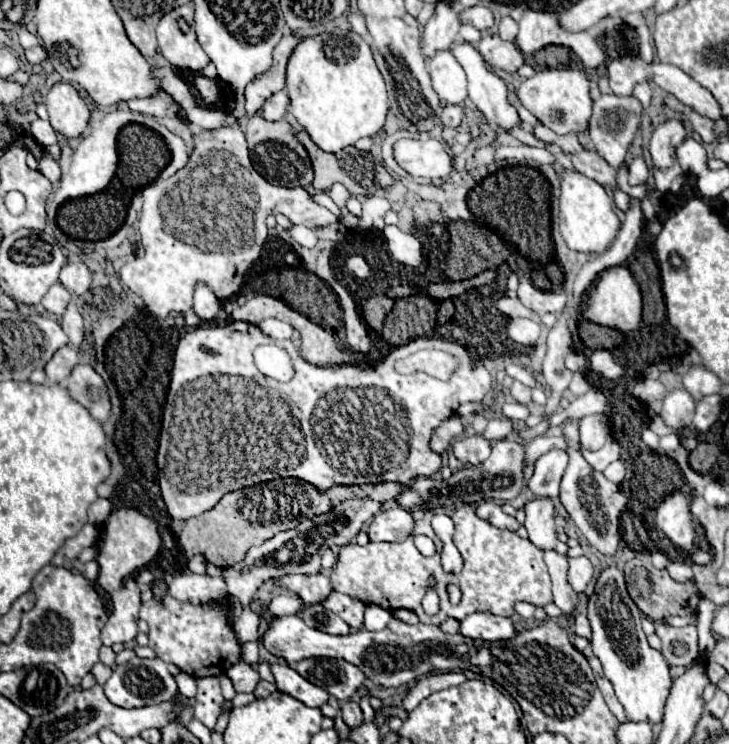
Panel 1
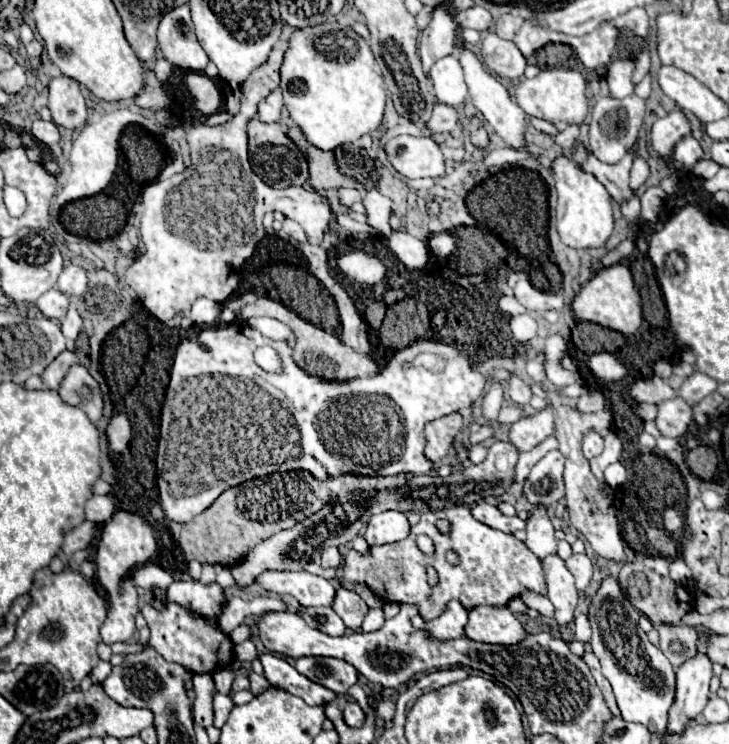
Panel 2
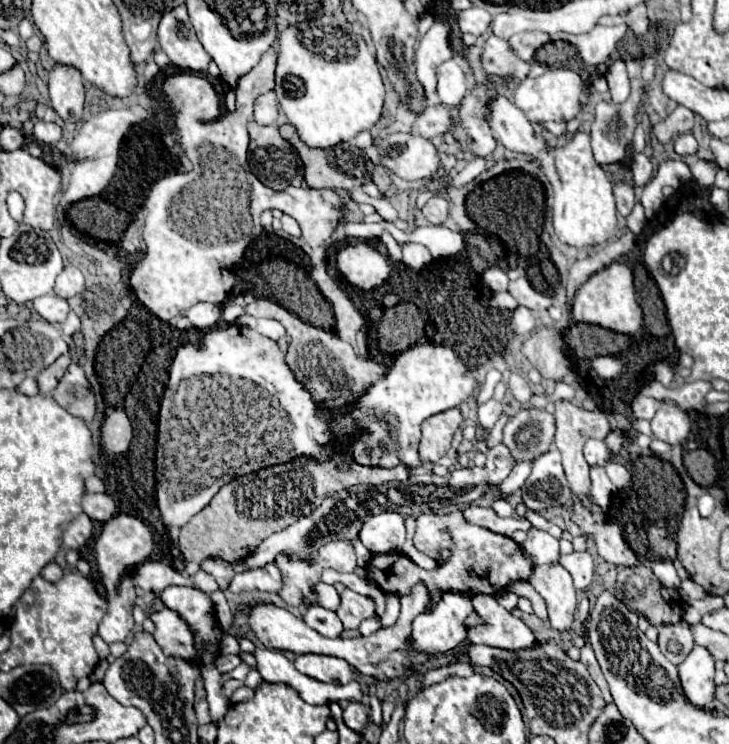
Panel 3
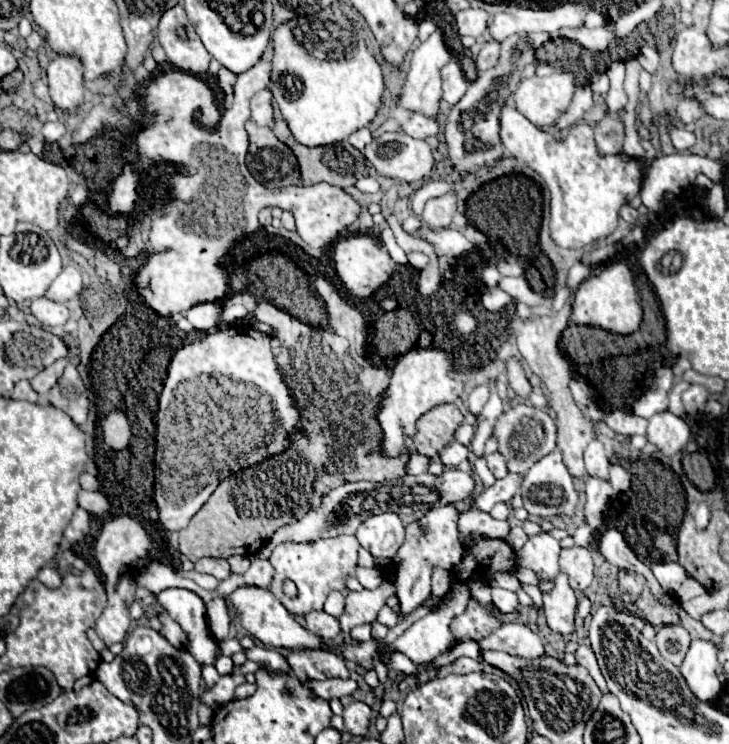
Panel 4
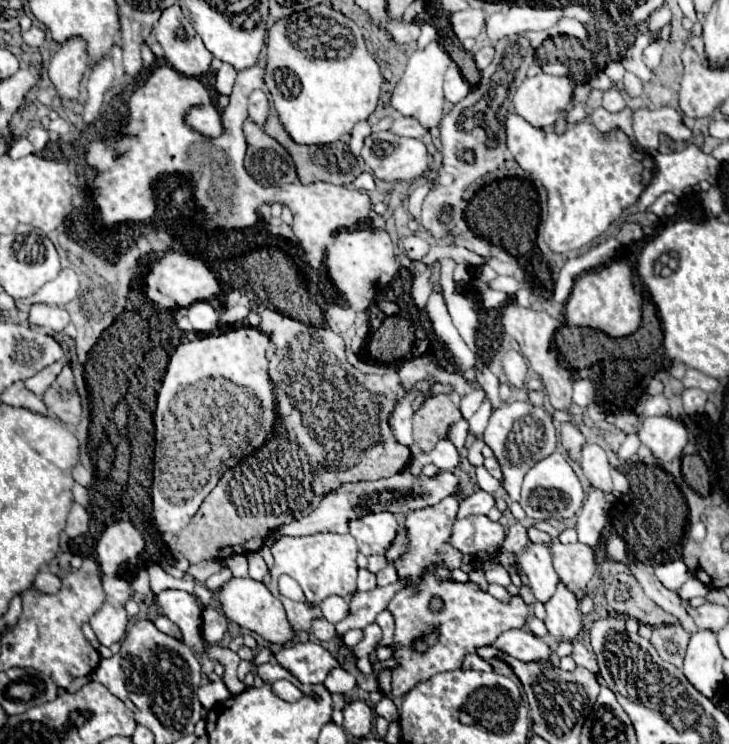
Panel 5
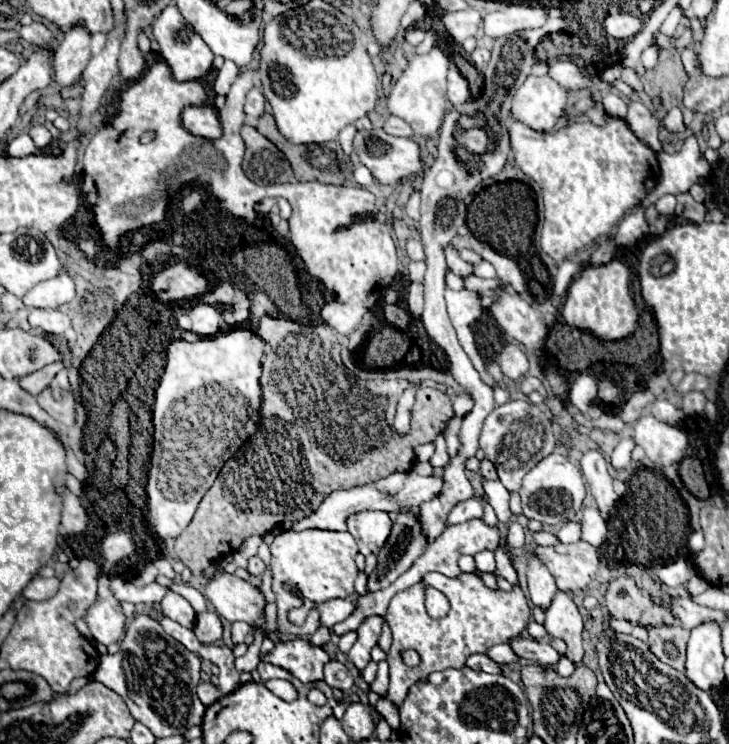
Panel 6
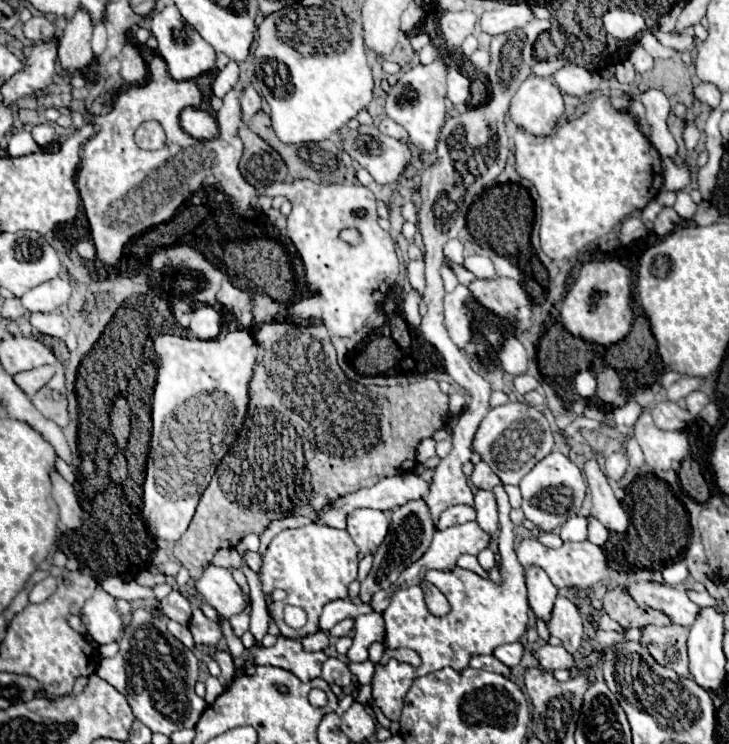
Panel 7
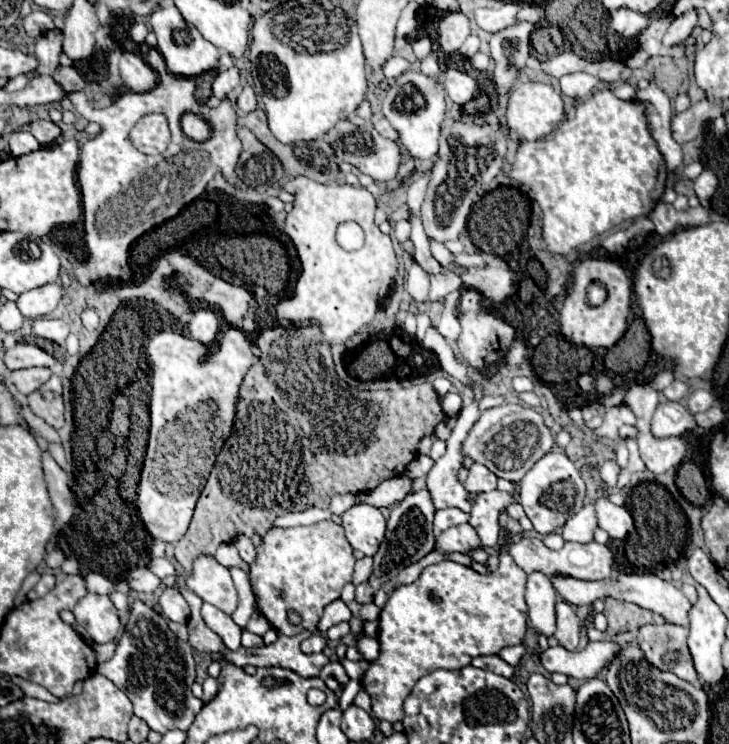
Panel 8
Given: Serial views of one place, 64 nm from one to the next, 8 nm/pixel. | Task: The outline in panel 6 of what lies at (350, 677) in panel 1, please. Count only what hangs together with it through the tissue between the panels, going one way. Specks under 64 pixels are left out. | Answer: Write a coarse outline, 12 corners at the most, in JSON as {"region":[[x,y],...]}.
{"region":[[300,638],[278,642],[266,662],[304,684],[324,680],[330,656]]}

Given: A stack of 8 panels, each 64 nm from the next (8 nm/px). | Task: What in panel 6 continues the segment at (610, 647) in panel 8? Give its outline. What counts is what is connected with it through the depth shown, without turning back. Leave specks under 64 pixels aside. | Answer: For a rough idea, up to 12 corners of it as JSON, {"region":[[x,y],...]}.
{"region":[[514,636],[516,656],[552,666],[560,654],[546,640]]}

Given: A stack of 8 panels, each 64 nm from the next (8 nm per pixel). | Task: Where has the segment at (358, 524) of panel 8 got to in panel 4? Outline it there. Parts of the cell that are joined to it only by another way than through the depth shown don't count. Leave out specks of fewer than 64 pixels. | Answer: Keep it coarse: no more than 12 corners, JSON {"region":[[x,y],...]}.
{"region":[[398,514],[370,516],[356,538],[376,558],[394,558],[404,544]]}

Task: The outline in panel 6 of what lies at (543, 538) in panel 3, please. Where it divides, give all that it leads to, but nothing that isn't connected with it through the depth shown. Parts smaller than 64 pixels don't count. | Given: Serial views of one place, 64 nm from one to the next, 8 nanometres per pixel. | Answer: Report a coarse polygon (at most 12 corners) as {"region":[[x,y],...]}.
{"region":[[536,554],[526,576],[532,602],[548,608],[558,588]]}

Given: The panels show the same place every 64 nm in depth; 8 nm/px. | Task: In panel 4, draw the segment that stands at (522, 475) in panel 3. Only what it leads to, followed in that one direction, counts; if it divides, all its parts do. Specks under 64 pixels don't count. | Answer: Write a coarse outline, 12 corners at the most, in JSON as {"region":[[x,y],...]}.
{"region":[[522,474],[496,480],[472,508],[490,512],[496,502],[510,502],[522,486]]}

